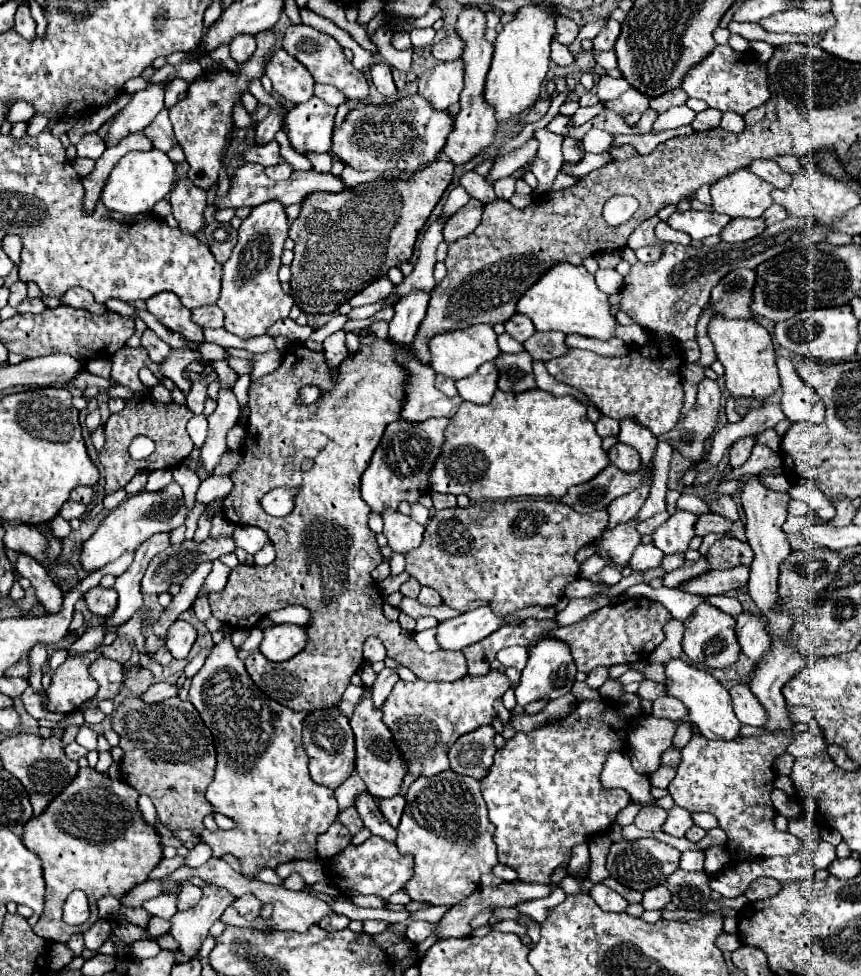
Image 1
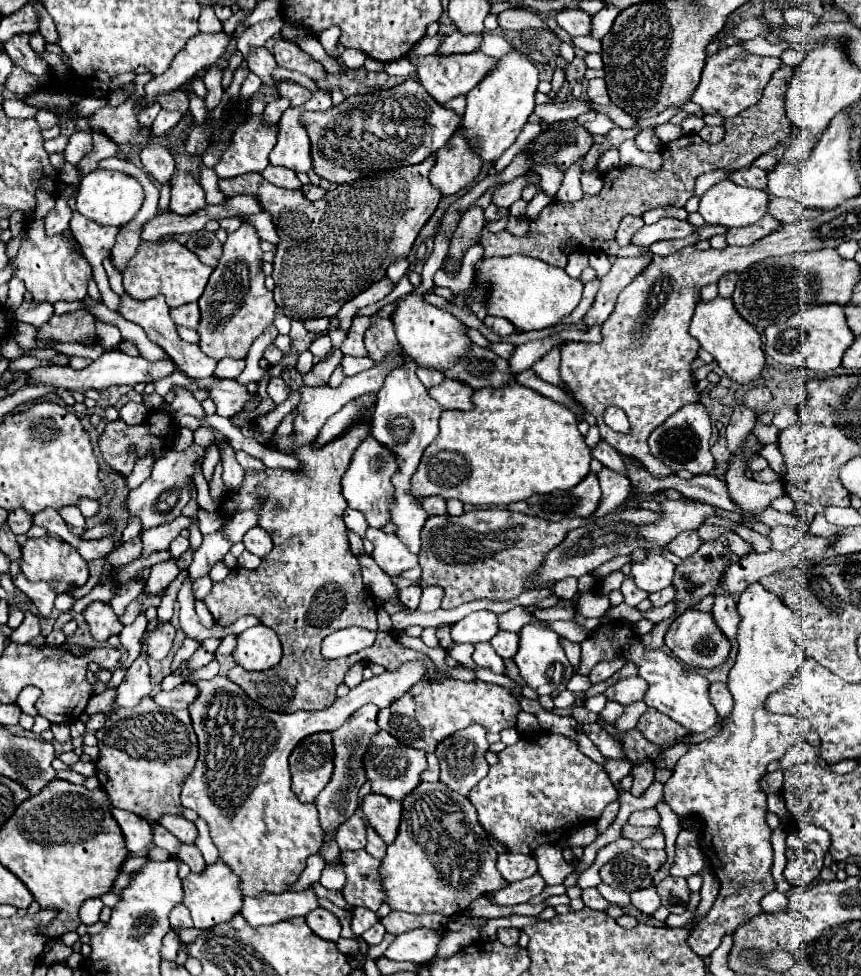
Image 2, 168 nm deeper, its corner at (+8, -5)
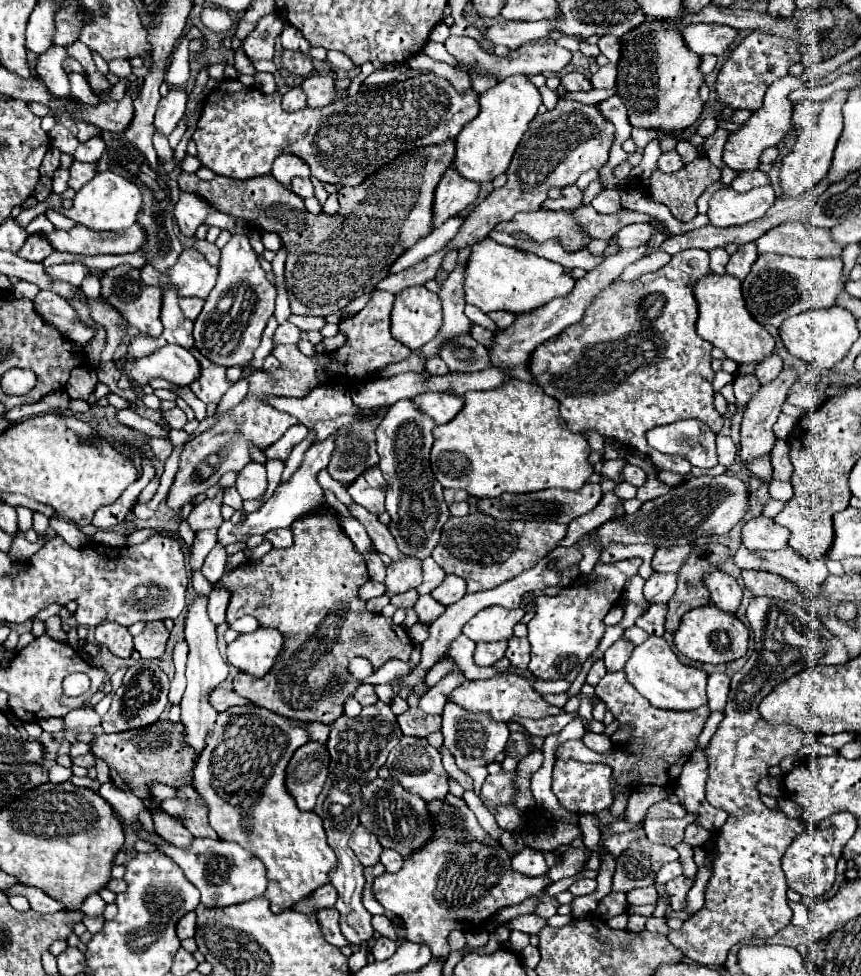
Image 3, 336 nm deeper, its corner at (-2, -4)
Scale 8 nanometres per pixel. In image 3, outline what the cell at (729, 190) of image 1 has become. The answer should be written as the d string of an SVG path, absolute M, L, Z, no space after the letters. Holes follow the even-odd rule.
M758 187L748 193L738 193L734 189L722 189L710 199L710 225L732 227L742 225L766 215L774 205L776 193L772 187Z

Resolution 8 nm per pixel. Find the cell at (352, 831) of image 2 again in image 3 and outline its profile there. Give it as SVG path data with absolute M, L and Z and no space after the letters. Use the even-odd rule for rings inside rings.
M358 825L358 829L352 833L350 837L350 847L356 853L356 857L360 859L360 863L364 867L372 867L380 861L380 853L382 853L382 845L378 843L378 839L366 831L362 825Z

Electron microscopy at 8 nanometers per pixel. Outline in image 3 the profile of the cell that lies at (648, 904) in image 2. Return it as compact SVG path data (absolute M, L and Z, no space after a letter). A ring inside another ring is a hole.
M642 887L626 893L628 905L646 905L646 903L656 903L658 901L658 891L656 887Z

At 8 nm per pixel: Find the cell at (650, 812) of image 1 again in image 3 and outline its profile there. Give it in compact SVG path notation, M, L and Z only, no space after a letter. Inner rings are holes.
M660 801L660 803L654 803L650 809L648 809L648 815L650 819L666 819L666 817L684 817L686 815L686 809L678 803L670 803L670 801Z

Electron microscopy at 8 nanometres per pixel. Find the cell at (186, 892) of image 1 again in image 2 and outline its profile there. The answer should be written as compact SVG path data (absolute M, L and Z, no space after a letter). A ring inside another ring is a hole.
M176 904L176 908L172 908L170 924L174 928L192 928L192 918L190 918L190 912L184 904Z

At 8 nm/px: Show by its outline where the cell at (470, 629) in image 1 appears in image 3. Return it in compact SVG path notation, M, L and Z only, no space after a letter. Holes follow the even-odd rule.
M486 607L476 613L466 625L464 635L472 641L500 641L510 639L514 625L522 619L524 609L504 609L504 607Z

